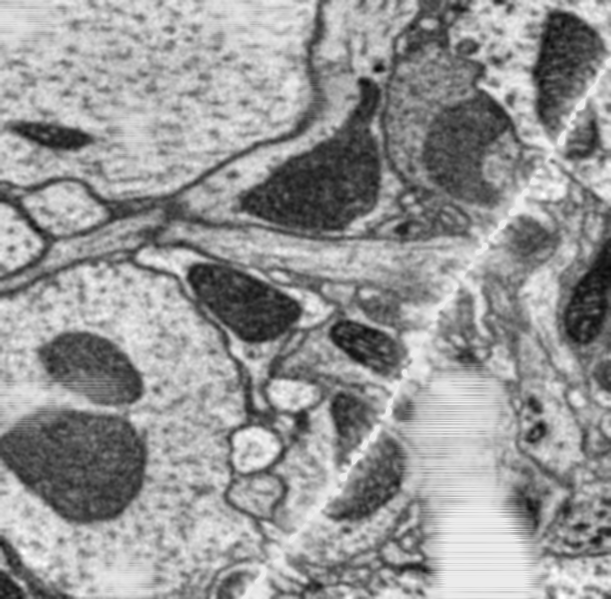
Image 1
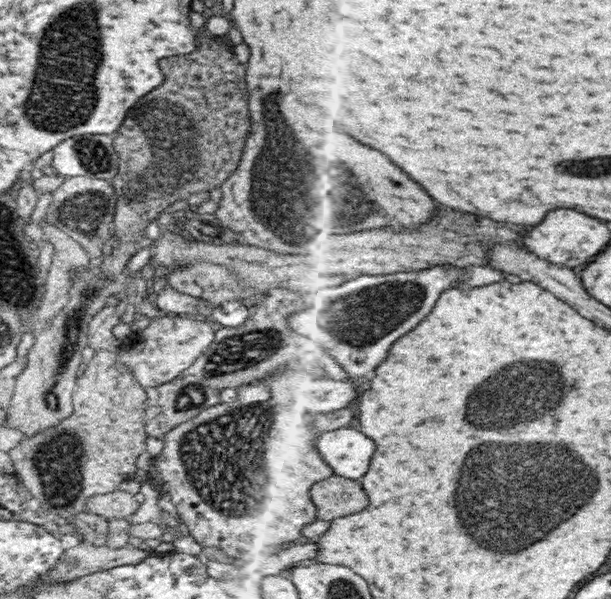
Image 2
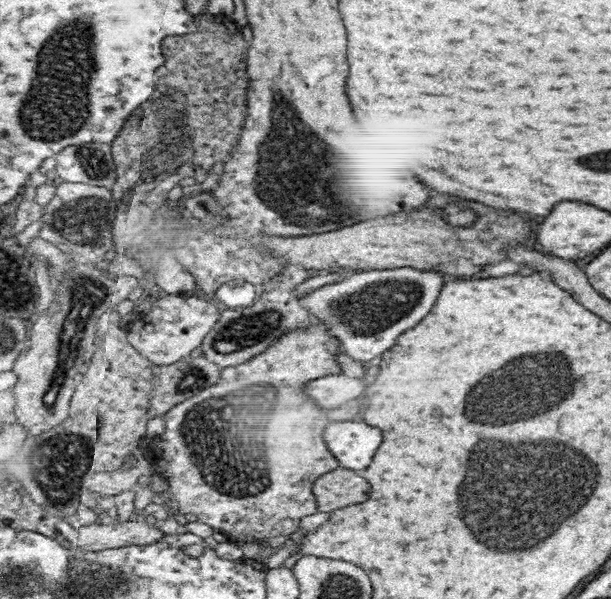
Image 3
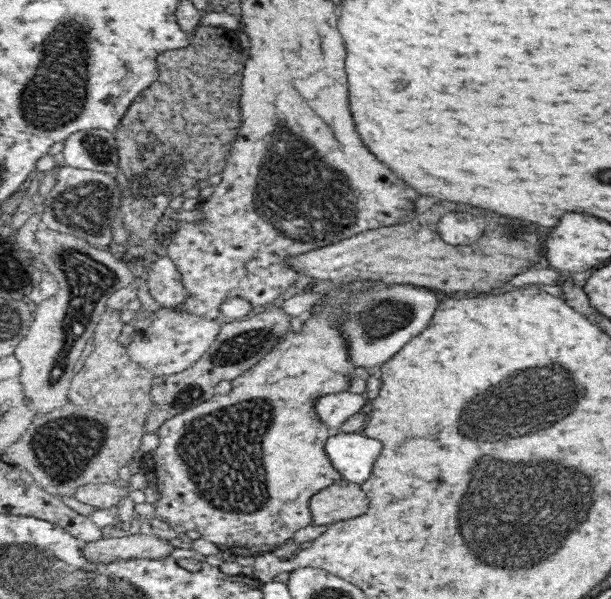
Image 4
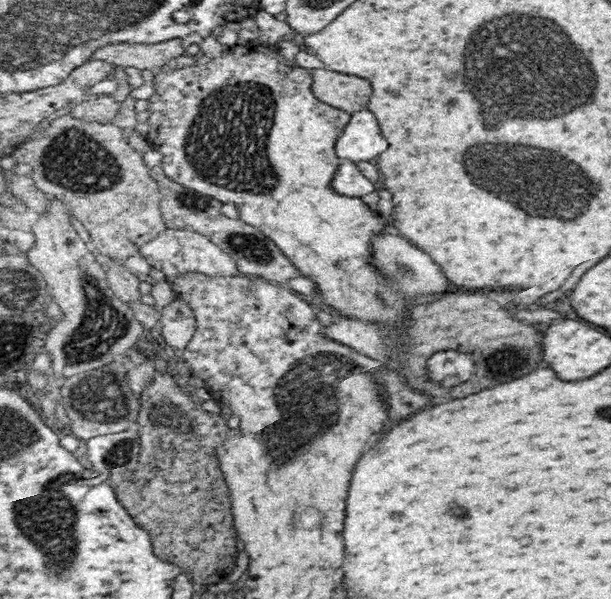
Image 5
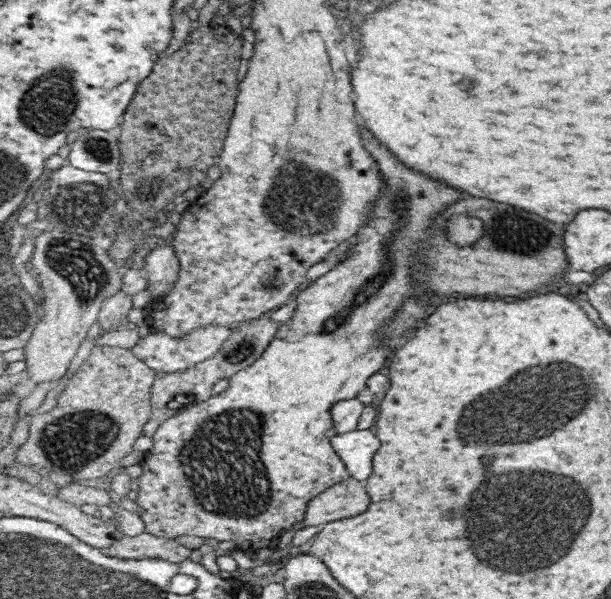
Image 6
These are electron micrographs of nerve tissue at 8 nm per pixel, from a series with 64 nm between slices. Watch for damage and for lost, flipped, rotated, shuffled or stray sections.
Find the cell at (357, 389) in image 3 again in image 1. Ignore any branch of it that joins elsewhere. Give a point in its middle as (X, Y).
(284, 394)

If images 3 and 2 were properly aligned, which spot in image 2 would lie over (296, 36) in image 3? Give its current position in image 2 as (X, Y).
(292, 57)

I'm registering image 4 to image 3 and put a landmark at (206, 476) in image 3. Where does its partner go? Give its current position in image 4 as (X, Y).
(203, 490)

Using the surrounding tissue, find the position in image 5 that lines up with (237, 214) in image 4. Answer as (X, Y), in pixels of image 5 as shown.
(254, 383)

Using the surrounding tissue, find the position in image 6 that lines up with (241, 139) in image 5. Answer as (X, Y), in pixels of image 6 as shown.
(235, 458)

